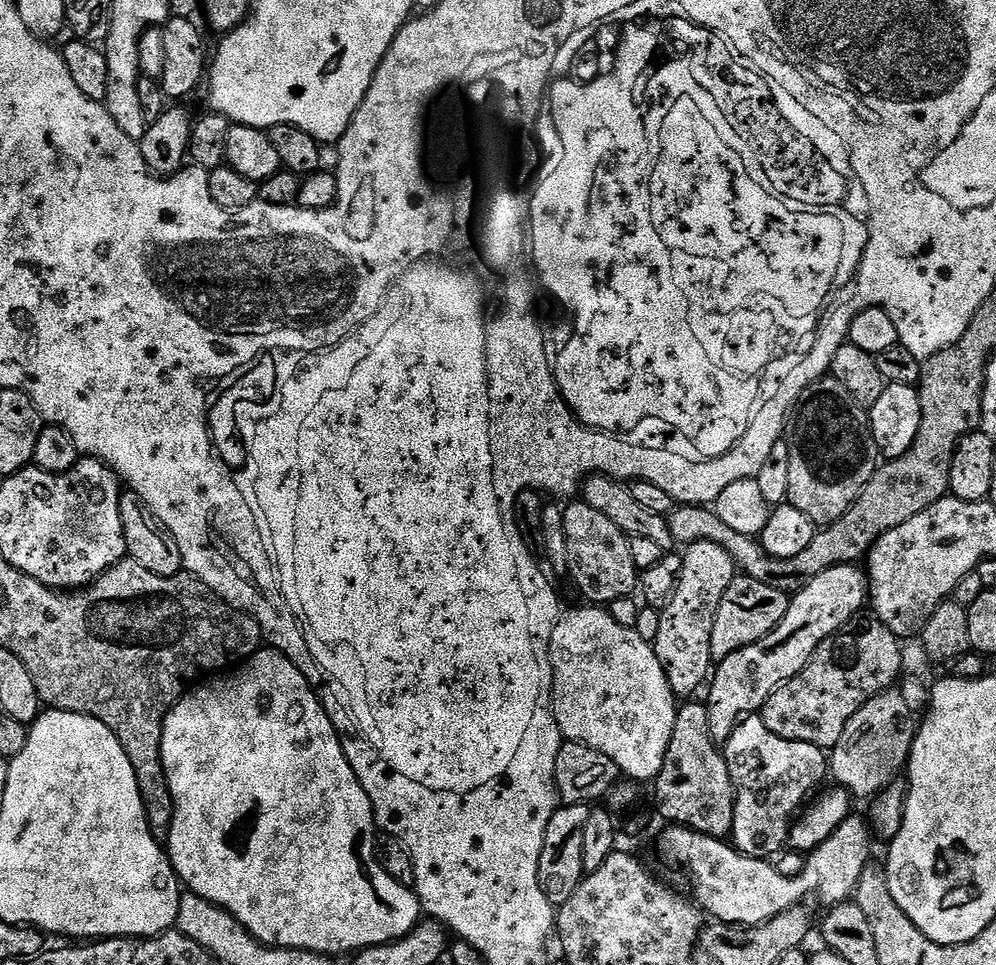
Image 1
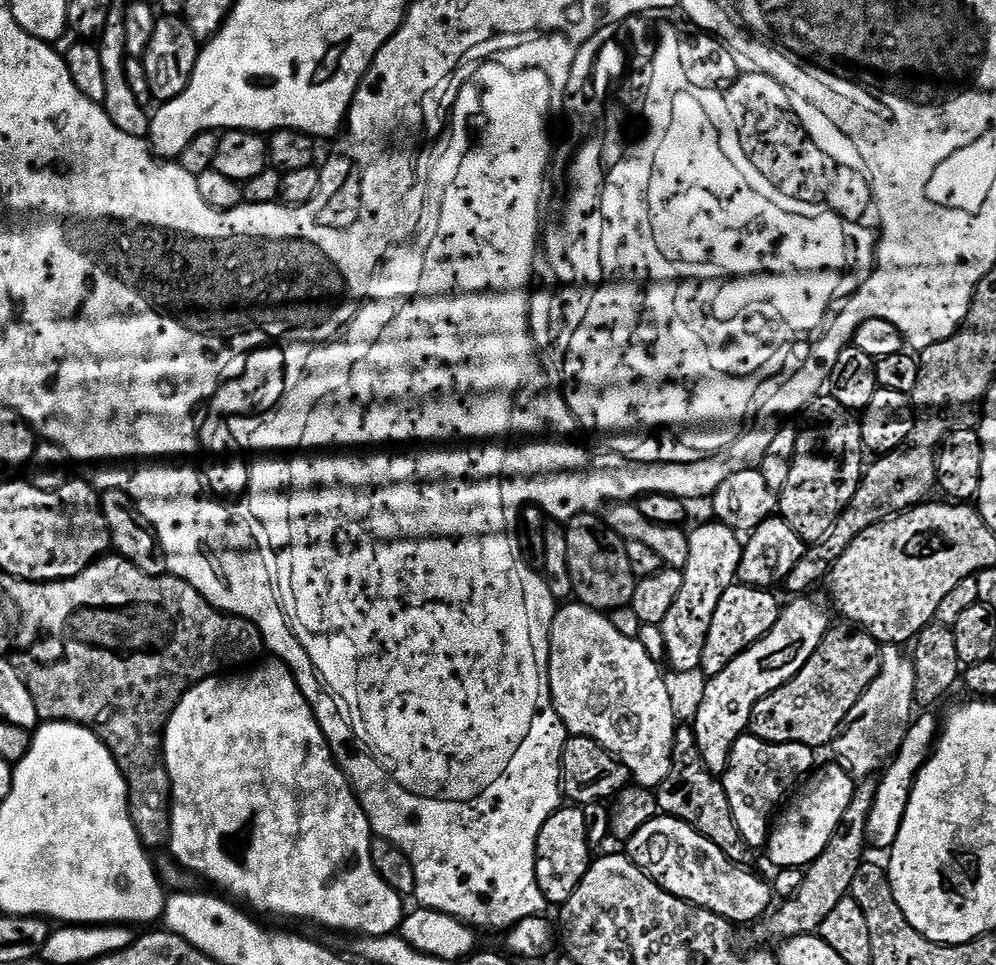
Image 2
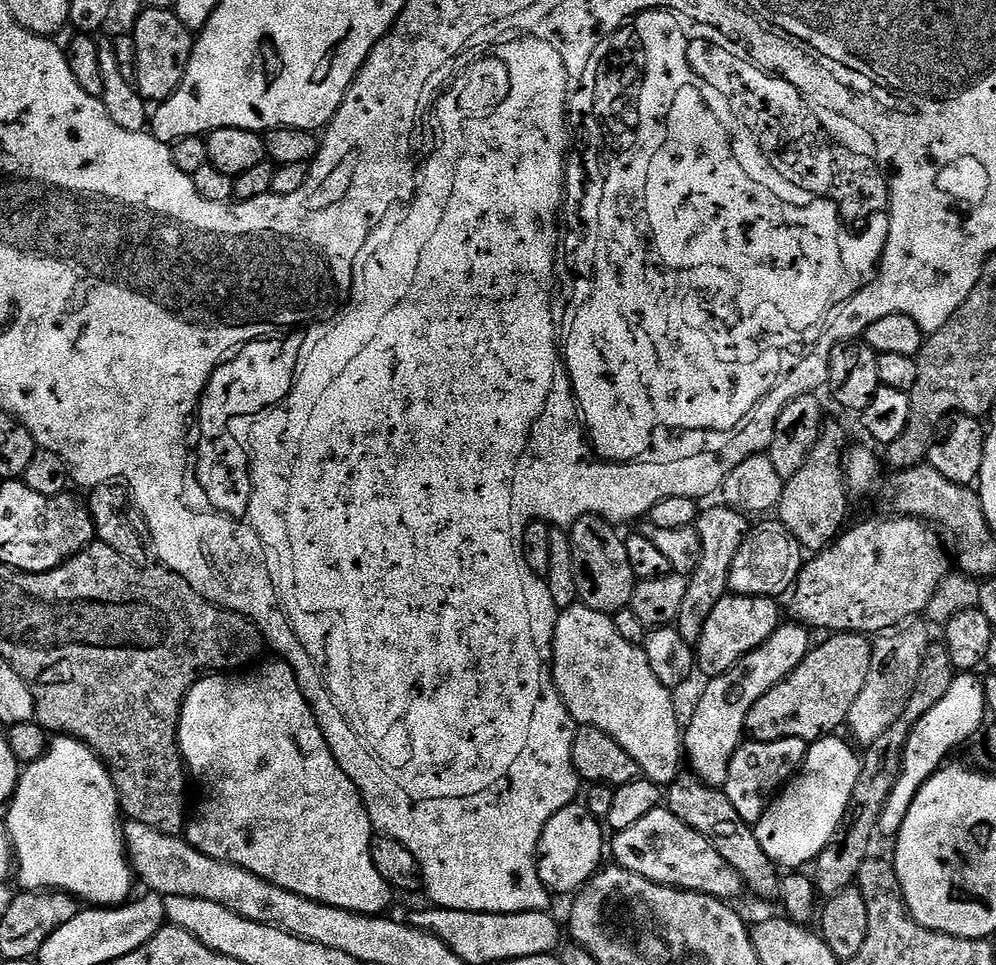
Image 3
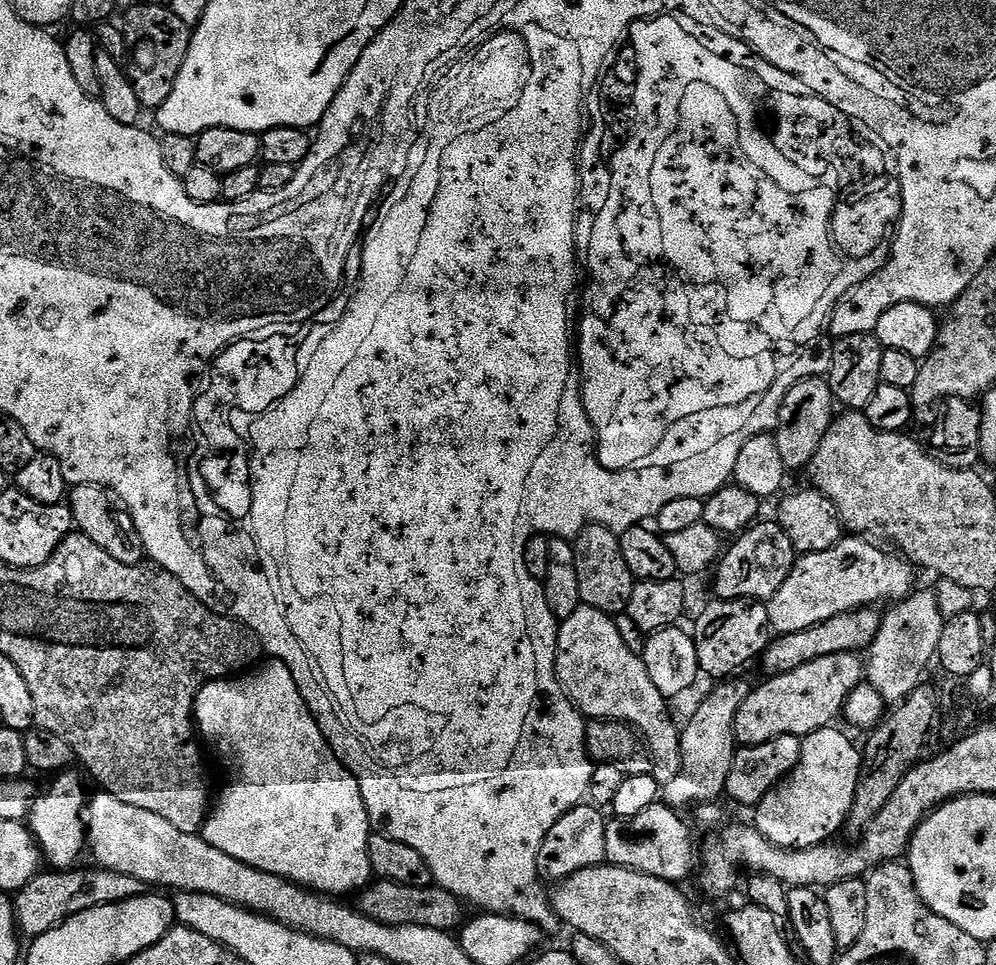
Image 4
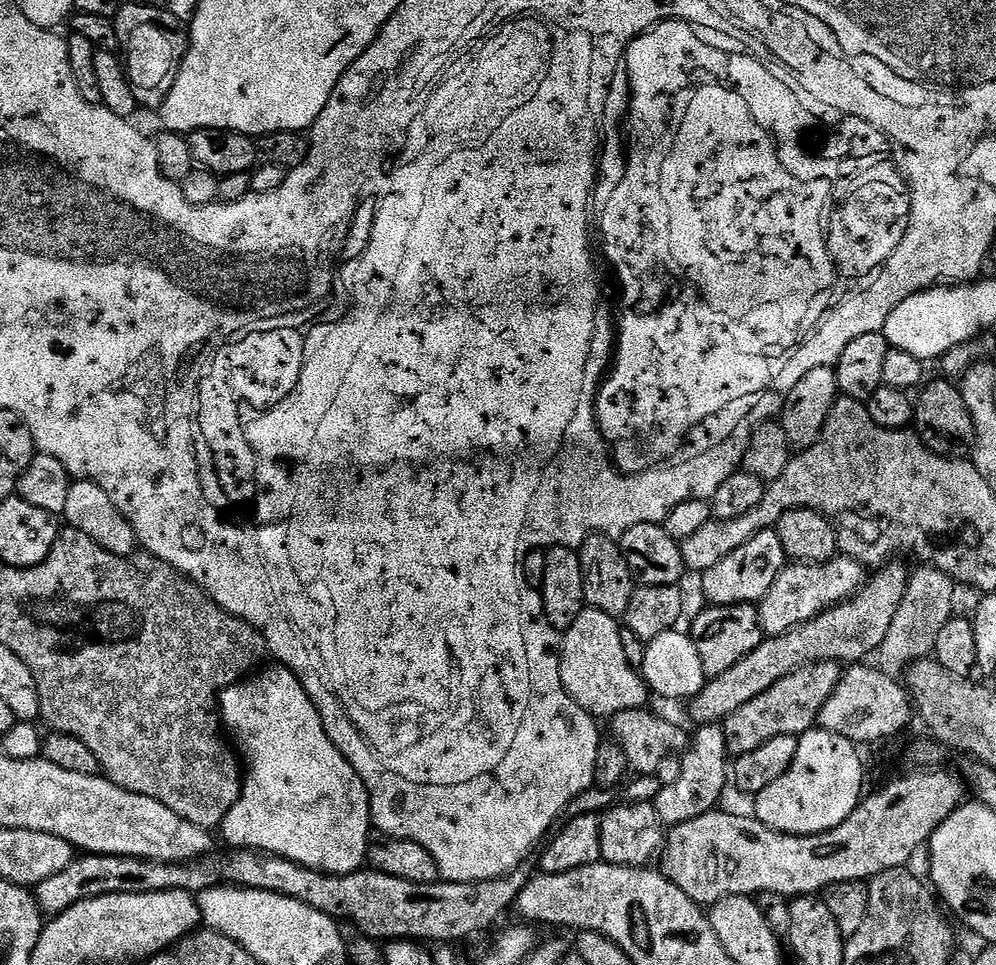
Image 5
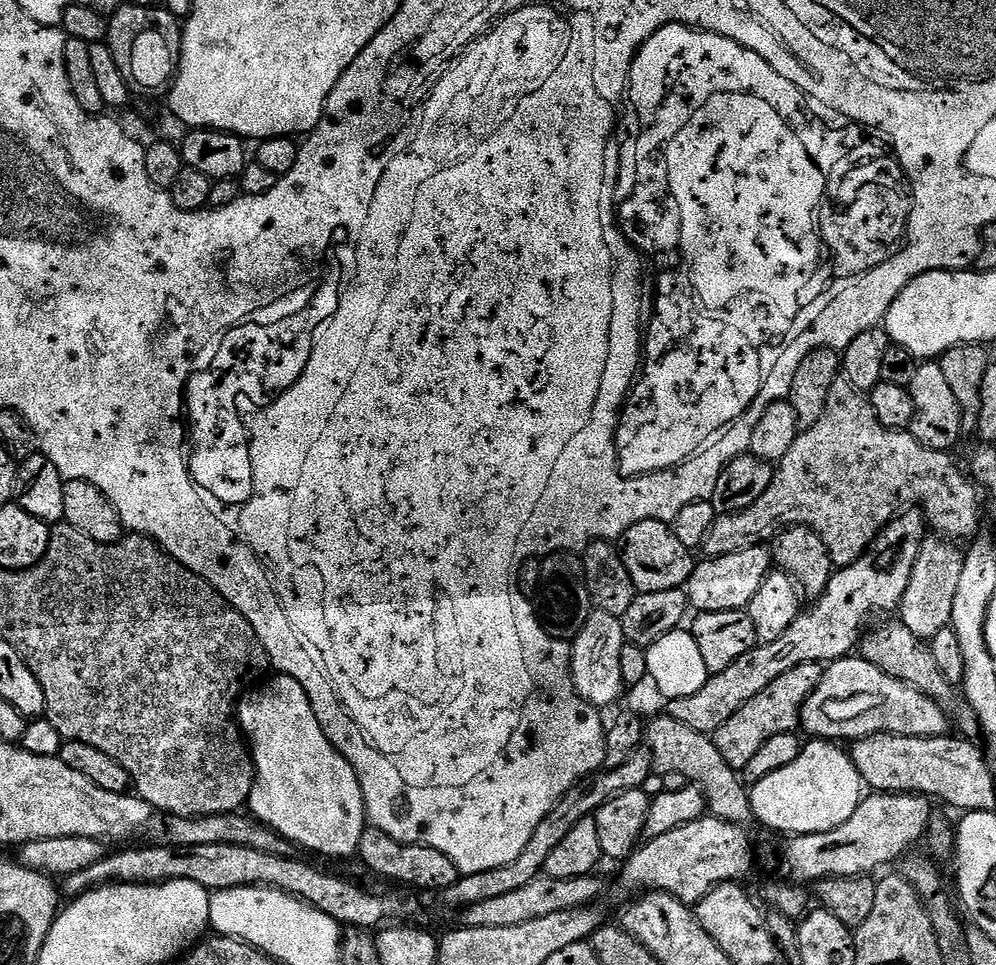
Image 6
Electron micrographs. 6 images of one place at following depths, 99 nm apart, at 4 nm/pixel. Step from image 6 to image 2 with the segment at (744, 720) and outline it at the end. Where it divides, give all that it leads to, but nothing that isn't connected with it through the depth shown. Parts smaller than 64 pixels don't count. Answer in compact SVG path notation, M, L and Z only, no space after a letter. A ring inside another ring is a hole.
M829 627L818 650L810 654L810 662L778 690L762 697L752 711L751 735L766 743L804 743L815 750L831 745L840 735L854 702L874 682L880 672L880 641L862 628Z

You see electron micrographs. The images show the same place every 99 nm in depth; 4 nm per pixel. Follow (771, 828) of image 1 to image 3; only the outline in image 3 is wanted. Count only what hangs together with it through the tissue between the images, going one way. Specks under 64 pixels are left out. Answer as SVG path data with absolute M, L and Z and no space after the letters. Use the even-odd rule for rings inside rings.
M796 738L780 739L770 743L758 743L753 740L741 743L731 759L722 789L730 799L731 805L738 811L741 821L754 826L760 820L772 796L799 771L808 753L808 745L807 741Z

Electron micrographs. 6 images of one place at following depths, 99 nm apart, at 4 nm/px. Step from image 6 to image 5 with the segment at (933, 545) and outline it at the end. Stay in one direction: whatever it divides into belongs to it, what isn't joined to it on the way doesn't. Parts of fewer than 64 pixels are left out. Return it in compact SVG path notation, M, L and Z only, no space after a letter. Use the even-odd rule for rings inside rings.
M920 566L917 569L908 577L906 598L902 598L902 606L898 606L898 614L894 614L894 623L886 633L878 653L880 671L893 678L899 677L909 664L927 660L935 653L938 634L954 615L952 607L956 604L958 588L953 580L937 568Z

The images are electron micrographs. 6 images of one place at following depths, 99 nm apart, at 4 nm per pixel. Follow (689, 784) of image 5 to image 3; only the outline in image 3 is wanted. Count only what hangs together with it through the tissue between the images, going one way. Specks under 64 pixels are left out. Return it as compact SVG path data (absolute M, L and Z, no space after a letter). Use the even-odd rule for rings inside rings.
M781 623L776 632L762 646L758 646L750 654L746 654L729 672L721 676L711 677L692 712L692 717L686 720L682 732L682 752L691 775L710 788L723 789L730 768L731 759L740 748L746 733L746 714L766 690L778 686L804 661L810 651L807 627L799 623Z

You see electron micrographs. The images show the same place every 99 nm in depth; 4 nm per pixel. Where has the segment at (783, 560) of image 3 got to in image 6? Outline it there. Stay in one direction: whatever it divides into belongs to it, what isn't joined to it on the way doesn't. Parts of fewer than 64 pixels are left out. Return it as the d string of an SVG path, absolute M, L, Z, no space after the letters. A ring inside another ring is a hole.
M763 544L750 546L750 550L738 550L738 554L701 559L686 585L689 605L697 613L747 609L750 598L758 594L758 586L762 586L766 574L773 568L772 553Z

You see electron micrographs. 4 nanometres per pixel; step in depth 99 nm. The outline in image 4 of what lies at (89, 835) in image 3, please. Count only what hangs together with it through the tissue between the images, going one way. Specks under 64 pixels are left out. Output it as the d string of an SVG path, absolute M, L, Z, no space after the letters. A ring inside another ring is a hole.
M65 770L55 777L56 785L49 796L37 795L32 802L30 813L30 827L35 836L43 859L48 860L53 869L67 870L77 863L76 860L86 852L86 825L84 823L84 810L86 795L75 771Z

